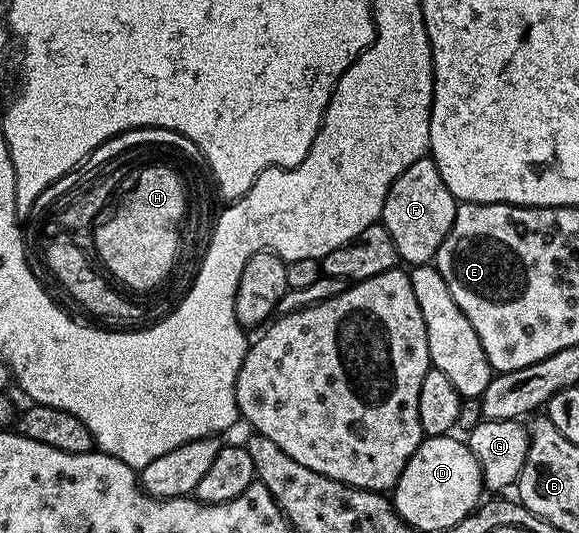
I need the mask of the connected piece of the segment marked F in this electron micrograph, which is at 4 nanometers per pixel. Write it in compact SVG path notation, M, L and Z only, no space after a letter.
M429 157L413 161L413 165L409 165L409 169L405 169L405 173L401 173L401 177L393 181L385 197L381 222L385 229L389 229L389 237L393 237L393 245L397 247L397 253L404 264L407 262L407 265L427 265L434 260L441 241L445 241L453 225L456 206L457 201L453 193L449 193L445 181L441 181L441 173L437 165Z

